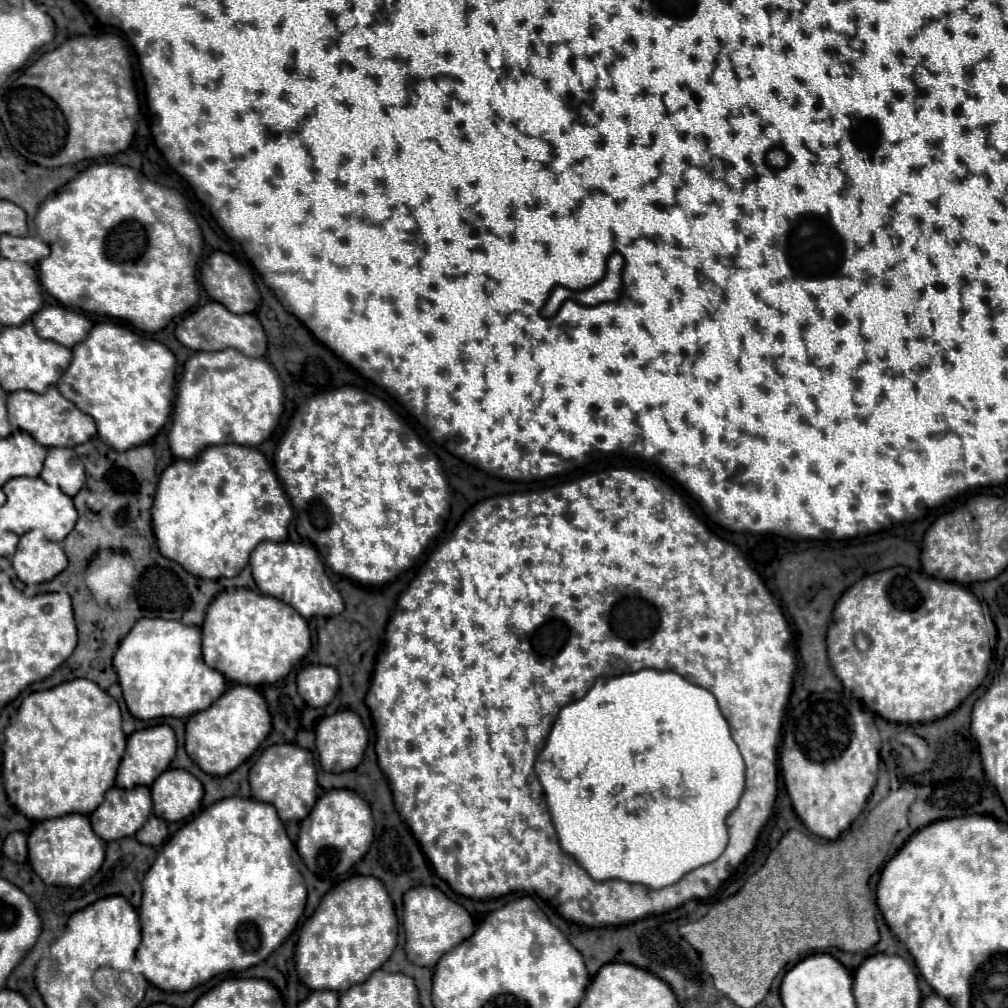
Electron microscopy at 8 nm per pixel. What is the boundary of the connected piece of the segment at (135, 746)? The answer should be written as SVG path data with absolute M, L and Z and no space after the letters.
M158 725L158 727L136 731L134 735L128 737L126 753L124 753L122 763L118 767L116 785L122 789L132 789L138 785L150 787L154 783L154 779L168 769L174 755L176 755L176 737L174 737L174 731L170 725Z

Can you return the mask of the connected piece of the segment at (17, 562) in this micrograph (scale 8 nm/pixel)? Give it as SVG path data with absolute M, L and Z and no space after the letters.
M30 531L20 537L12 567L24 585L38 585L54 579L64 571L68 559L60 543L44 539L40 533Z

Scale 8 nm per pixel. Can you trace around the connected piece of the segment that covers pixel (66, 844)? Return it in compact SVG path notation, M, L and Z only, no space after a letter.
M64 815L56 819L46 819L34 825L28 835L28 851L34 873L46 885L78 887L98 873L104 863L104 841L92 831L90 819L86 815Z

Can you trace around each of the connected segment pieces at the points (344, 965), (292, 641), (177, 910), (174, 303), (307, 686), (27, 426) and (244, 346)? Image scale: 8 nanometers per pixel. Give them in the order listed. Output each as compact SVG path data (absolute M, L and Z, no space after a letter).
M356 875L348 881L342 881L332 891L328 891L314 915L302 925L300 939L296 945L296 971L306 987L312 991L330 989L330 991L346 991L352 985L358 985L370 977L372 971L380 969L392 955L398 943L398 919L394 913L392 899L388 897L382 881L376 877Z
M250 589L222 591L208 607L202 625L204 661L228 681L240 685L264 685L284 679L310 649L310 629L296 609Z
M228 797L202 809L200 815L196 815L172 839L168 839L168 843L160 849L154 865L150 867L150 871L146 873L142 881L141 905L138 909L134 909L142 925L142 943L136 951L136 969L146 977L146 981L168 993L186 993L210 981L214 975L220 975L226 971L244 971L248 967L254 967L266 961L268 955L276 947L280 947L282 941L296 930L300 915L304 913L304 905L306 905L306 885L300 871L292 863L292 849L294 849L292 841L288 839L284 823L278 819L274 805L266 805L262 801L242 799L242 797Z
M90 165L40 205L34 223L50 247L50 255L38 265L40 283L66 307L124 319L140 331L156 333L198 301L196 263L202 255L202 231L178 191L156 185L132 167Z
M308 665L298 673L296 683L310 707L326 707L338 691L338 671L330 665Z
M56 387L46 393L14 391L8 395L8 415L14 429L30 433L42 447L76 447L90 441L96 435L96 423L90 415L82 413L72 401L66 401Z
M210 301L198 311L184 317L176 327L176 339L194 351L220 351L220 349L232 347L232 349L242 351L248 357L266 355L266 333L260 321L256 319L256 315L252 313L234 315L222 303L216 303L216 301Z

